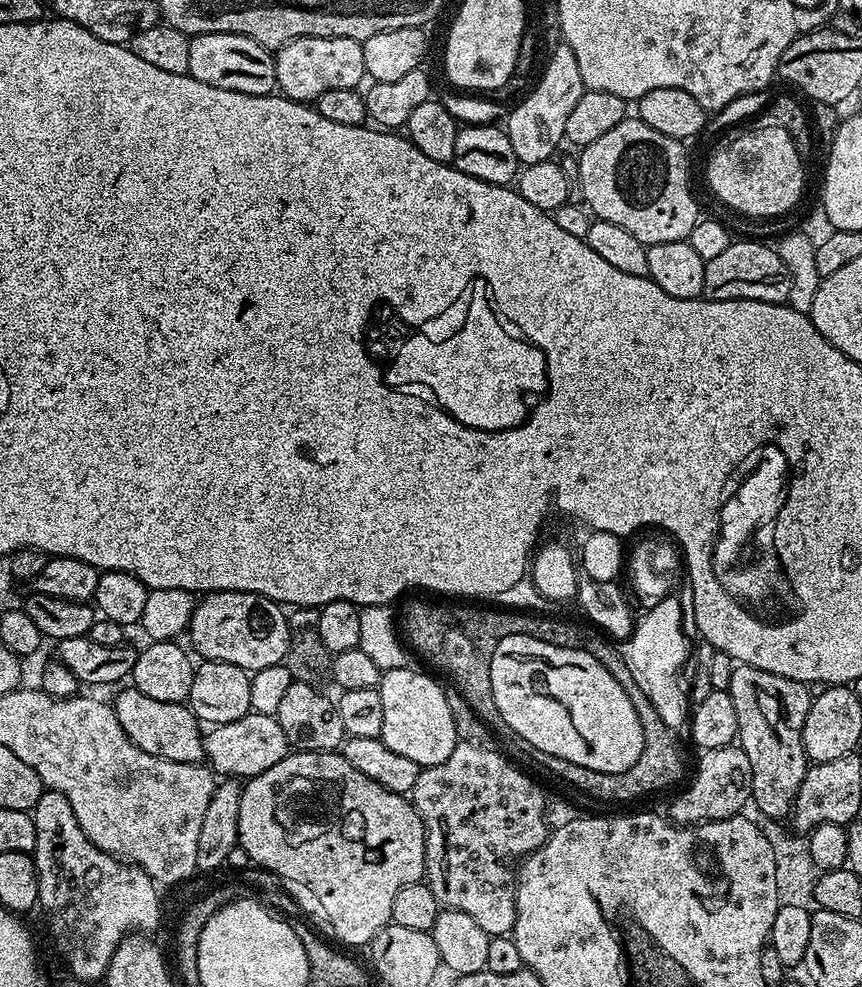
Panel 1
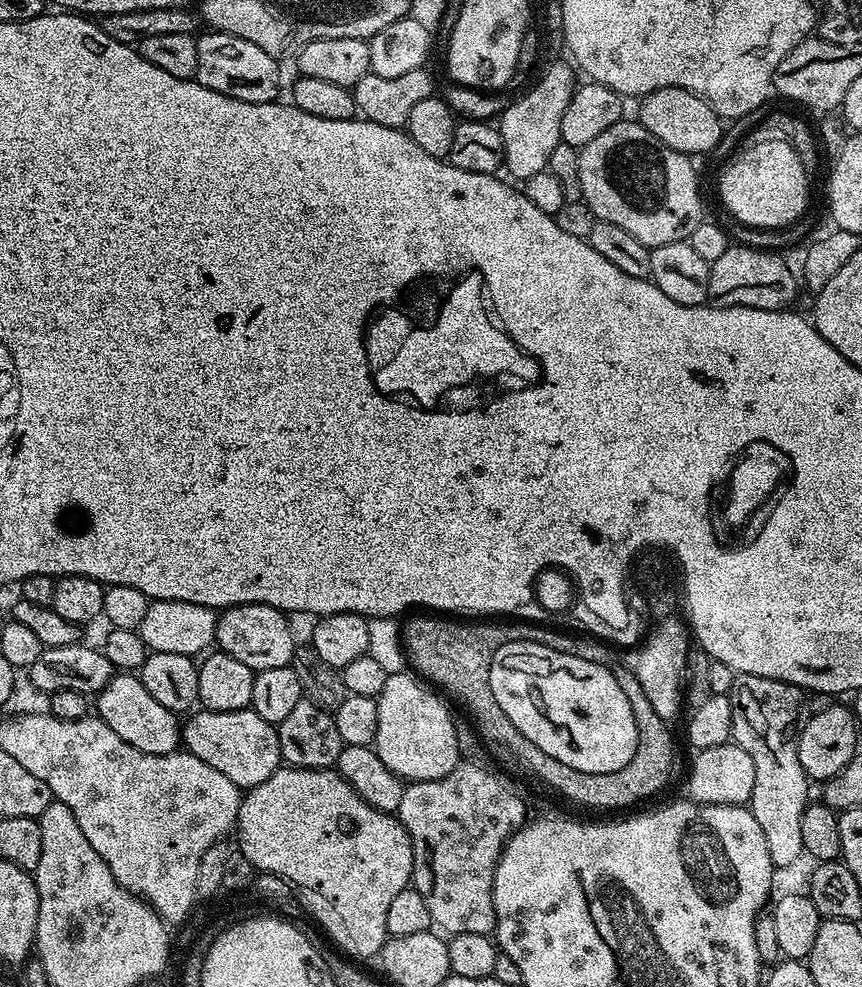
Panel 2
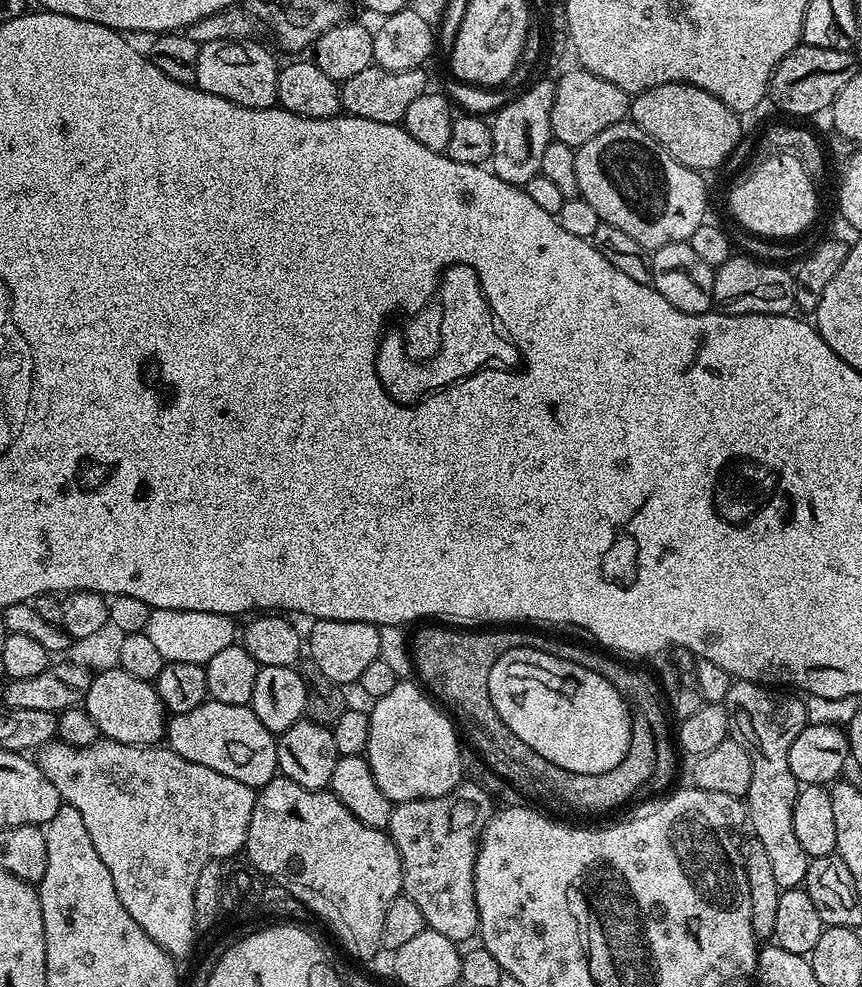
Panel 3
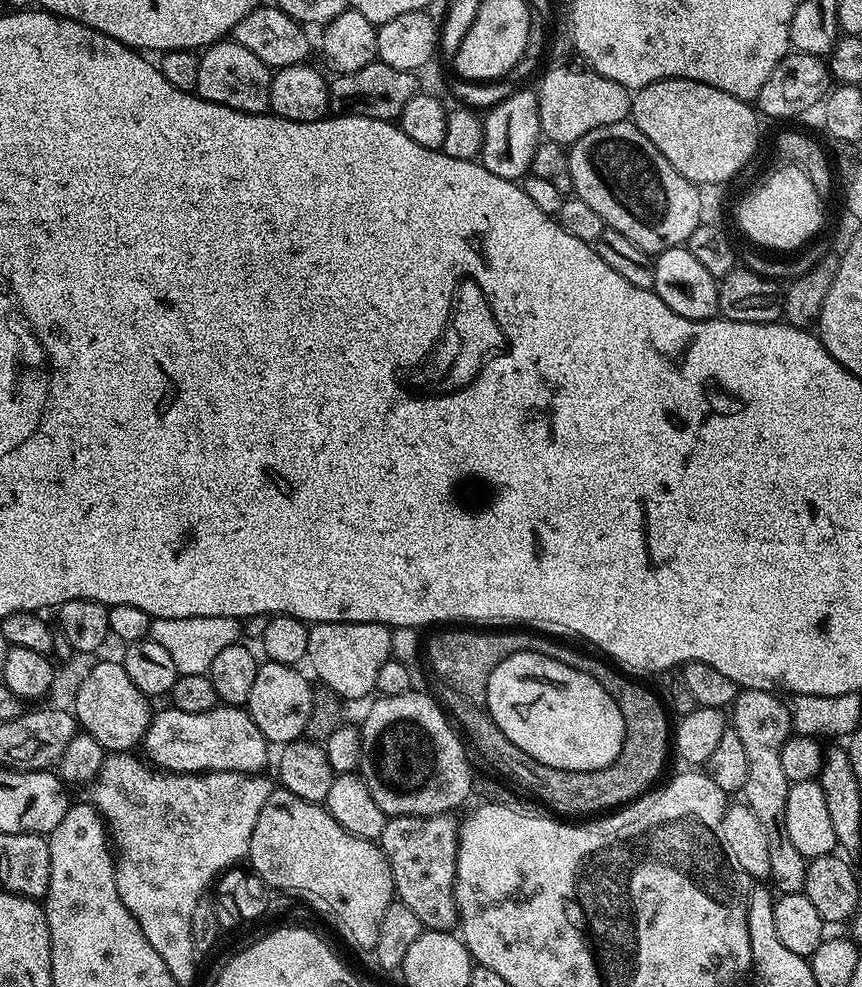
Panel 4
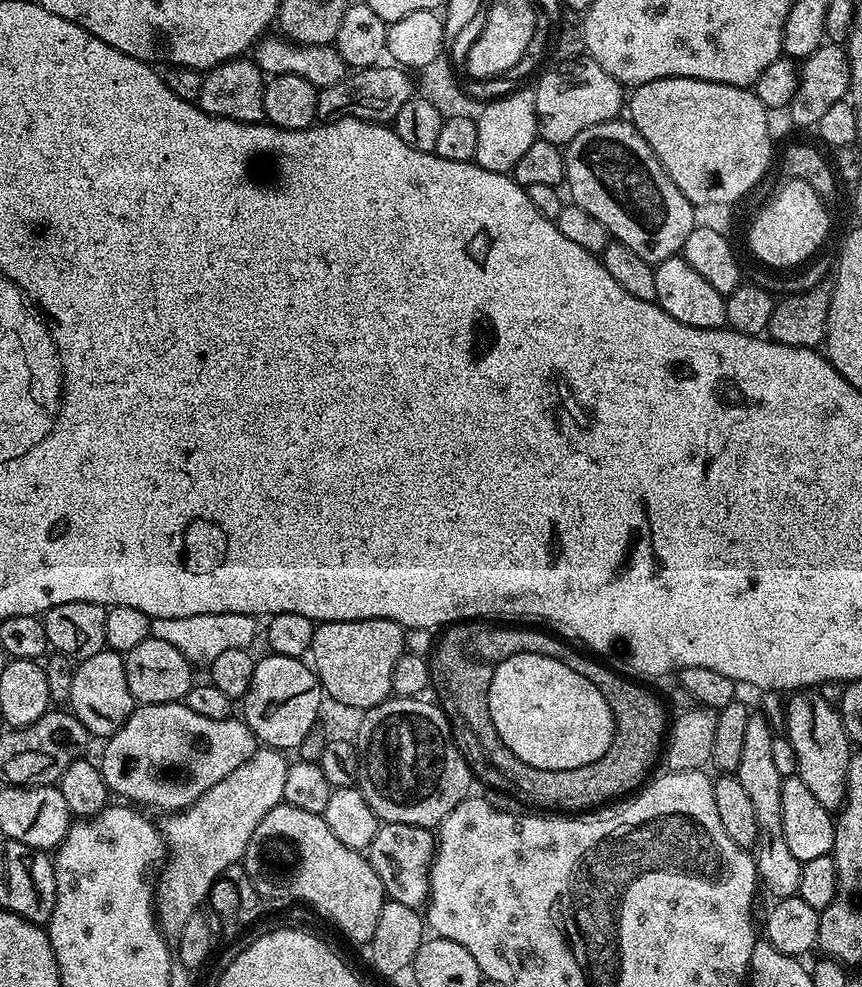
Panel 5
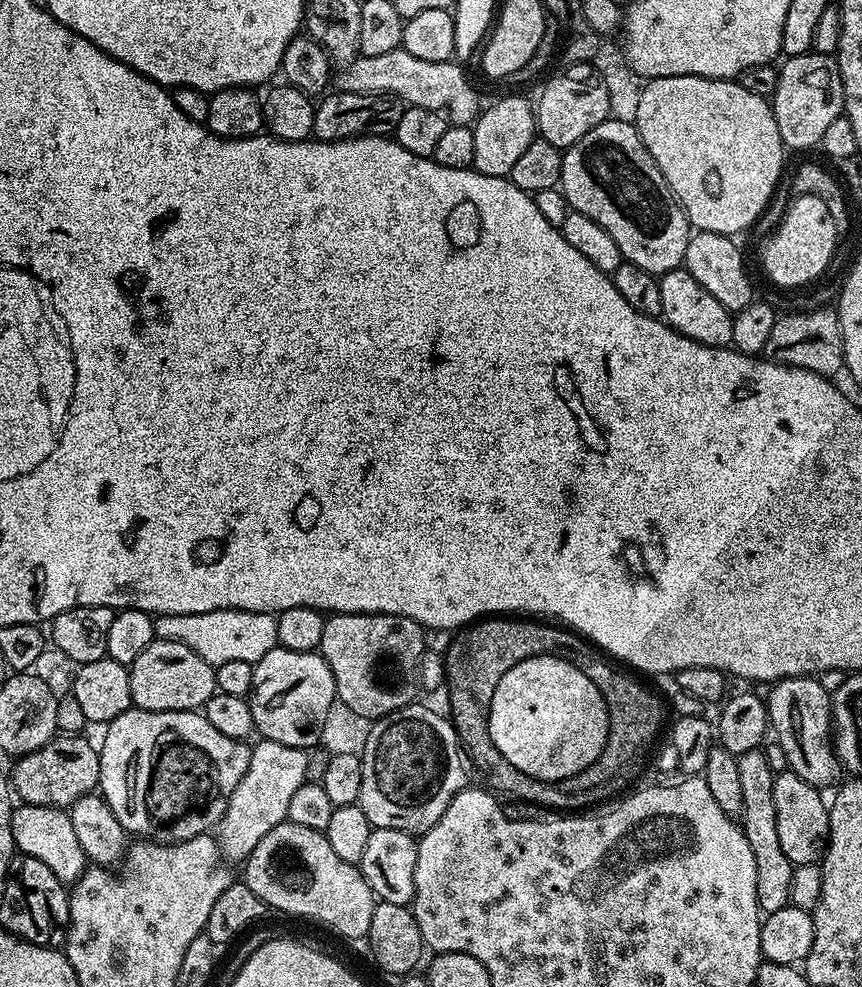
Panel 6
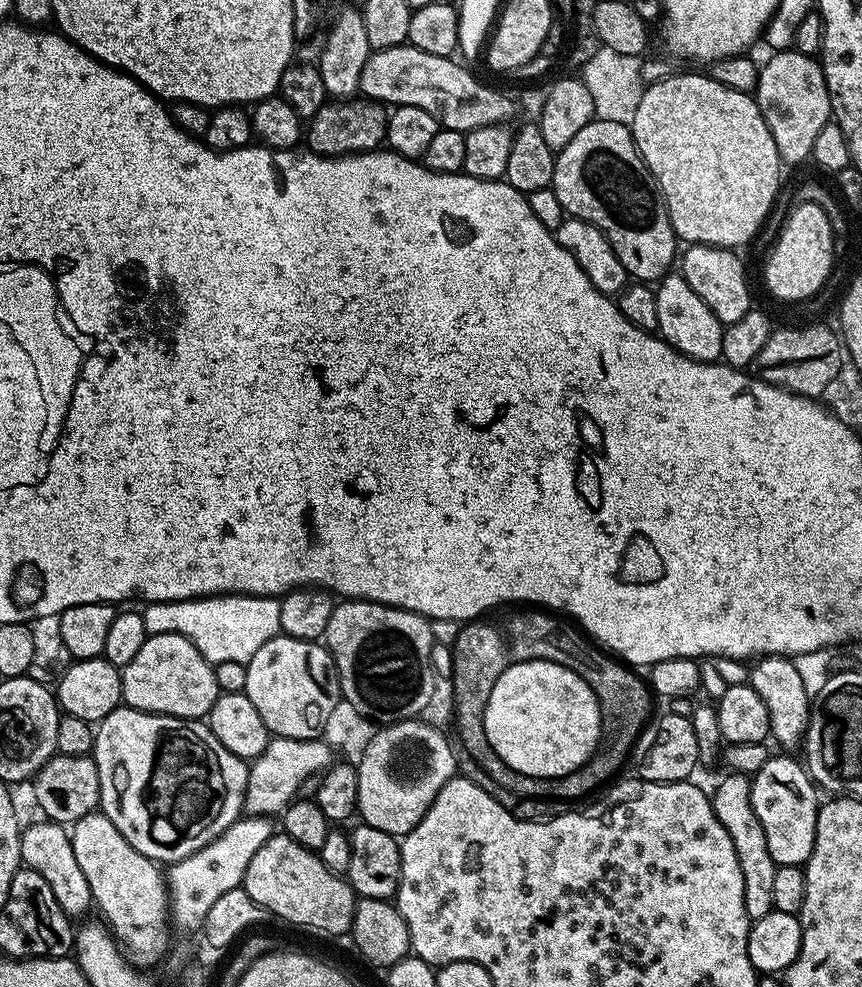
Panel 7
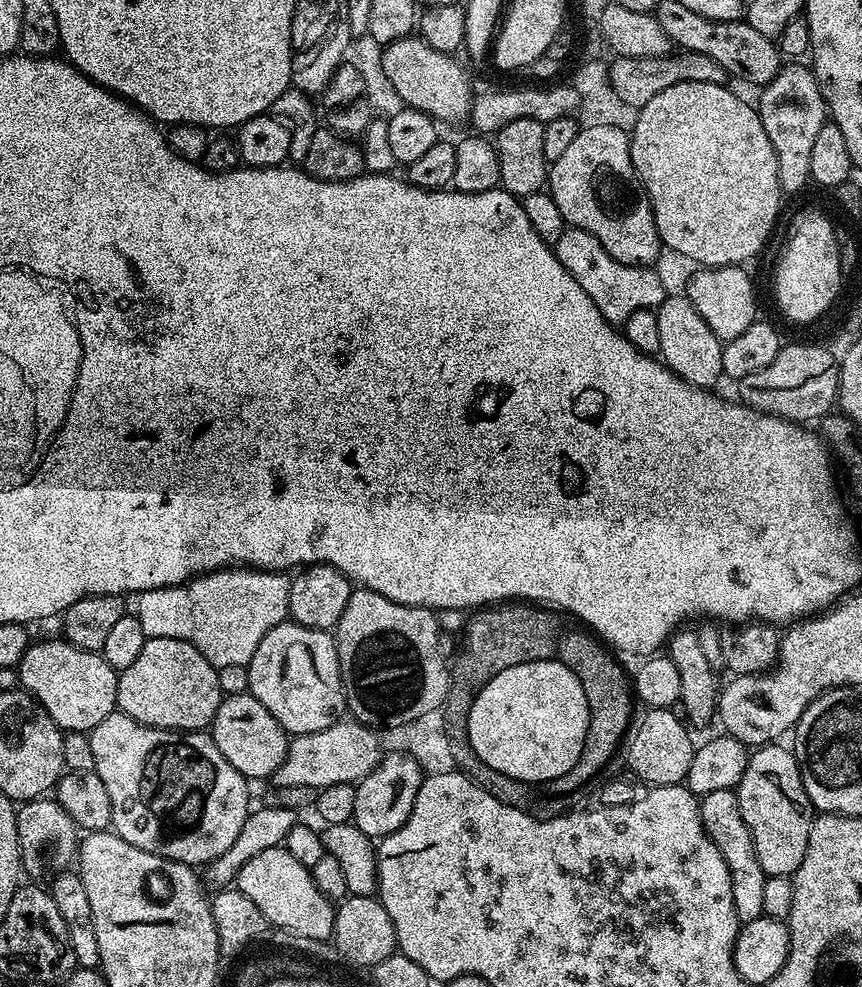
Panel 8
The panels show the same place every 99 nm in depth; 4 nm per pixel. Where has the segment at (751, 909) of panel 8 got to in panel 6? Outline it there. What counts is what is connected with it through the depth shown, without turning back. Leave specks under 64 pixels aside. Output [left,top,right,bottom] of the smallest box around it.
[736,751,794,914]

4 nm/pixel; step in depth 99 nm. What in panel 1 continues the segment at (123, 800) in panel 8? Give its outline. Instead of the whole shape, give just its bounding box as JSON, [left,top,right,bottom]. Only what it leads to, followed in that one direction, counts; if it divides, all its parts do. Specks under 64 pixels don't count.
[204,711,289,778]

